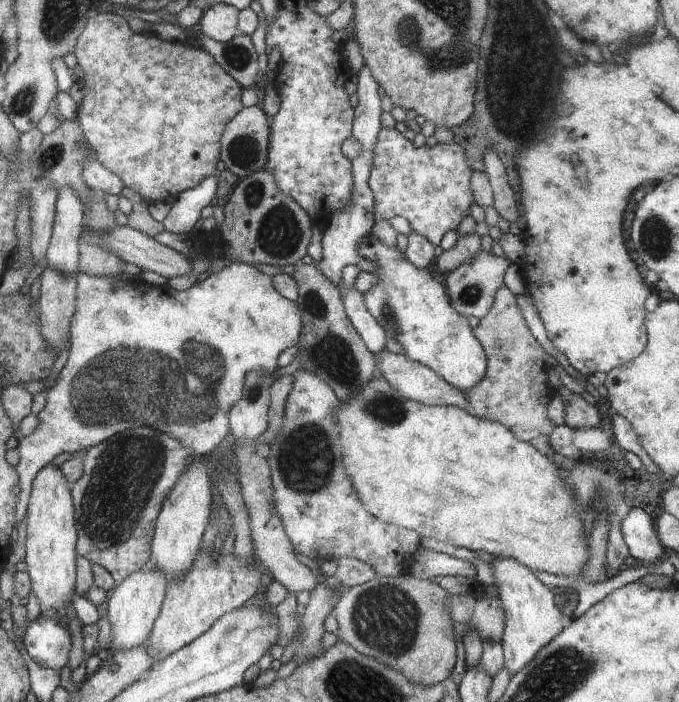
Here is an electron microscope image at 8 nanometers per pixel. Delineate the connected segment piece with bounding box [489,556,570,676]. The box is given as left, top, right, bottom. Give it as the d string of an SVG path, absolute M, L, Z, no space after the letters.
M494 556L490 568L493 570L494 586L504 610L503 647L504 662L510 674L524 669L535 657L564 630L569 618L564 617L554 602L555 590L545 586L527 566L516 558Z

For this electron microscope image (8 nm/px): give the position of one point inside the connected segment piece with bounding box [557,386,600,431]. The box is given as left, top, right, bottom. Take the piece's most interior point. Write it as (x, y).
(580, 414)

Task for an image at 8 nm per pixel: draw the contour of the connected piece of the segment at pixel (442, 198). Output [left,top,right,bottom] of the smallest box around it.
[369,127,475,247]

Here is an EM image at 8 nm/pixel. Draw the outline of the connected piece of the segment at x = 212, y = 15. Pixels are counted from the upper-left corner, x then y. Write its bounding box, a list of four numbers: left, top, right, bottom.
[199,3,239,42]

